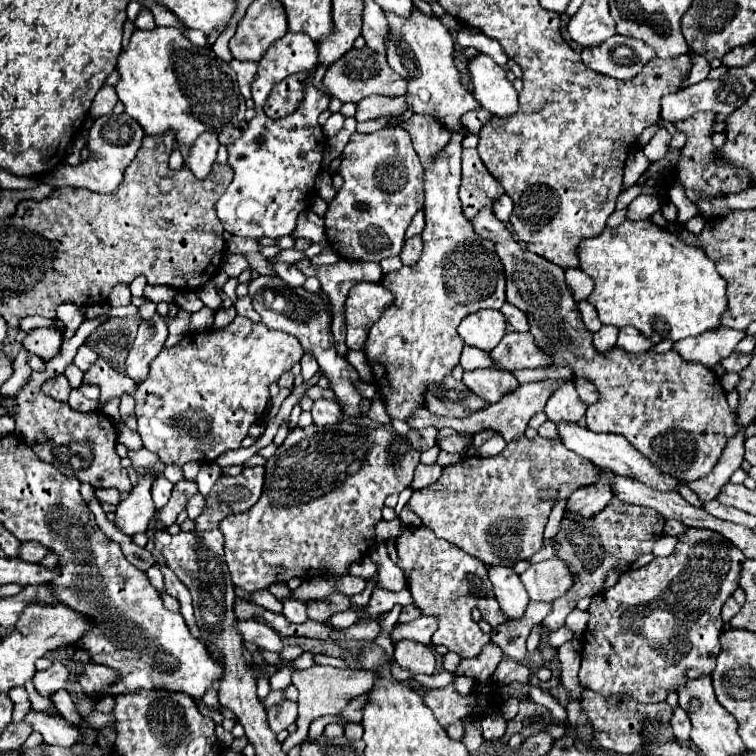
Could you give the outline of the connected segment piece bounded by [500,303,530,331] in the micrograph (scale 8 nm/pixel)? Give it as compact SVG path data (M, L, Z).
M504 303L500 311L504 313L506 321L510 323L510 327L512 327L514 331L528 331L528 329L530 329L526 315L524 315L520 309L516 309L514 305L510 305L510 303Z

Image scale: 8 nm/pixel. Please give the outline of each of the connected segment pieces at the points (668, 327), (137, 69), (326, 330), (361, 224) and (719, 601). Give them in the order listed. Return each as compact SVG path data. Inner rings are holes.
M652 219L624 221L616 229L606 227L598 237L584 239L578 245L580 269L594 281L594 291L586 297L598 311L598 319L604 325L636 327L650 341L660 343L664 339L680 341L718 327L718 317L726 311L726 281L714 267L714 261L696 247L682 241L682 237L658 229Z
M156 27L150 31L134 29L126 49L120 53L116 71L120 73L120 81L116 83L118 99L124 103L124 111L134 117L148 135L162 135L168 131L176 131L176 141L184 145L192 145L200 133L206 129L222 131L224 127L238 125L244 121L244 97L238 93L238 83L232 67L218 59L212 49L192 45L176 27Z
M260 275L260 277L252 279L248 285L248 295L252 299L252 307L262 315L262 323L268 329L278 329L278 331L298 337L304 351L308 351L316 357L320 369L330 379L330 385L332 385L336 397L344 403L344 413L348 413L352 417L360 417L358 405L364 397L354 387L354 383L360 381L360 377L358 377L358 371L344 357L340 357L336 353L332 331L330 331L330 315L322 303L322 299L316 293L308 293L302 287L290 287L282 279L270 277L270 275Z
M386 127L370 135L354 133L348 145L342 151L342 163L338 171L344 179L342 189L336 197L328 203L326 211L326 237L332 249L350 261L376 261L380 263L386 257L400 255L404 247L406 229L418 209L424 203L424 189L422 189L422 165L418 155L414 153L410 135L400 127Z
M688 529L678 535L678 545L672 555L652 559L648 565L626 571L620 581L602 595L594 595L588 607L590 621L582 637L582 667L580 683L600 695L628 695L638 703L660 703L666 693L682 685L682 681L698 679L702 673L714 671L714 661L720 653L718 637L724 629L720 609L738 589L738 569L744 553L734 549L720 533L706 529Z

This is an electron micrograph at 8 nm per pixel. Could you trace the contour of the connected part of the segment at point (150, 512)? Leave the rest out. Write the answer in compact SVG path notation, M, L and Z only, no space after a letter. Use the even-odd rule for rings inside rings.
M148 469L146 473L140 475L140 481L132 487L130 495L118 503L116 527L126 535L136 535L148 529L148 523L156 513L150 489L158 477L160 477L158 471Z

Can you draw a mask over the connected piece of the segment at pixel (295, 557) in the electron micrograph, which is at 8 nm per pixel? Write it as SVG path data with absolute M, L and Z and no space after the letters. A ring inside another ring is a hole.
M344 419L336 425L310 425L310 427L294 427L288 437L284 439L284 443L276 449L276 453L268 459L266 463L266 485L264 485L264 491L262 491L262 497L260 501L246 513L240 513L240 515L234 515L234 517L226 517L226 521L222 521L220 525L220 531L224 533L226 537L226 545L224 545L224 553L226 553L226 563L228 563L228 569L230 569L230 575L232 575L232 581L236 587L252 593L256 589L264 589L264 587L270 587L272 583L286 583L290 577L300 577L304 581L316 577L316 575L324 575L324 577L344 577L348 575L348 569L352 563L358 563L362 561L374 547L376 543L376 537L374 537L374 525L382 519L382 507L384 507L384 499L392 493L402 493L410 483L412 483L412 475L414 475L414 469L416 465L420 463L420 455L422 451L430 449L436 445L436 437L438 437L438 431L434 427L426 427L422 429L422 435L418 431L410 431L408 435L398 435L386 427L364 427L364 425L356 425L352 423L352 419Z

